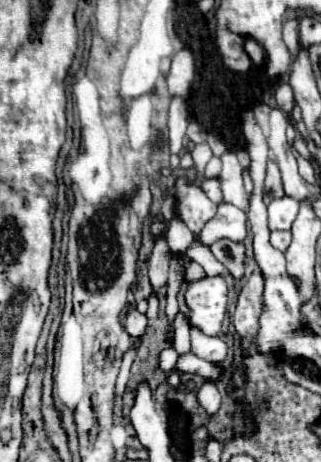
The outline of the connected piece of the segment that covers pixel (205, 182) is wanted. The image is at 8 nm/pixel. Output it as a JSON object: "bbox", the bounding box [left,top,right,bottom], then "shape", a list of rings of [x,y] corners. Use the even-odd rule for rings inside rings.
{"bbox":[201,178,221,202],"shape":[[[203,178],[201,180],[201,188],[203,192],[213,200],[213,202],[221,202],[221,188],[219,188],[219,178]]]}

